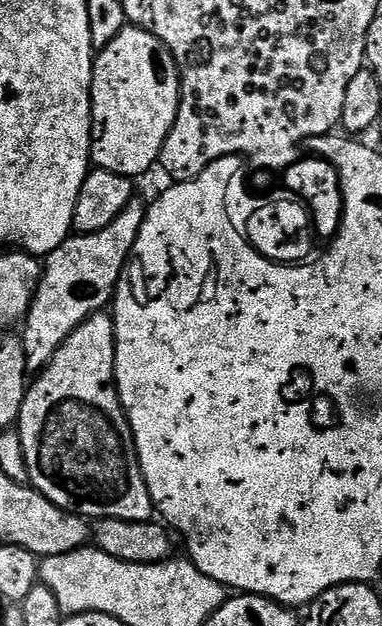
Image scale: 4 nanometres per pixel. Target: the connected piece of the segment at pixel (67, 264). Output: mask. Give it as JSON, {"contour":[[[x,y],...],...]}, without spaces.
{"contour":[[[134,200],[102,232],[73,233],[53,254],[47,255],[40,283],[27,318],[23,319],[24,355],[29,371],[39,372],[50,364],[54,352],[91,314],[101,313],[116,297],[116,286],[124,275],[124,265],[132,257],[138,232],[144,223],[145,203]]]}

